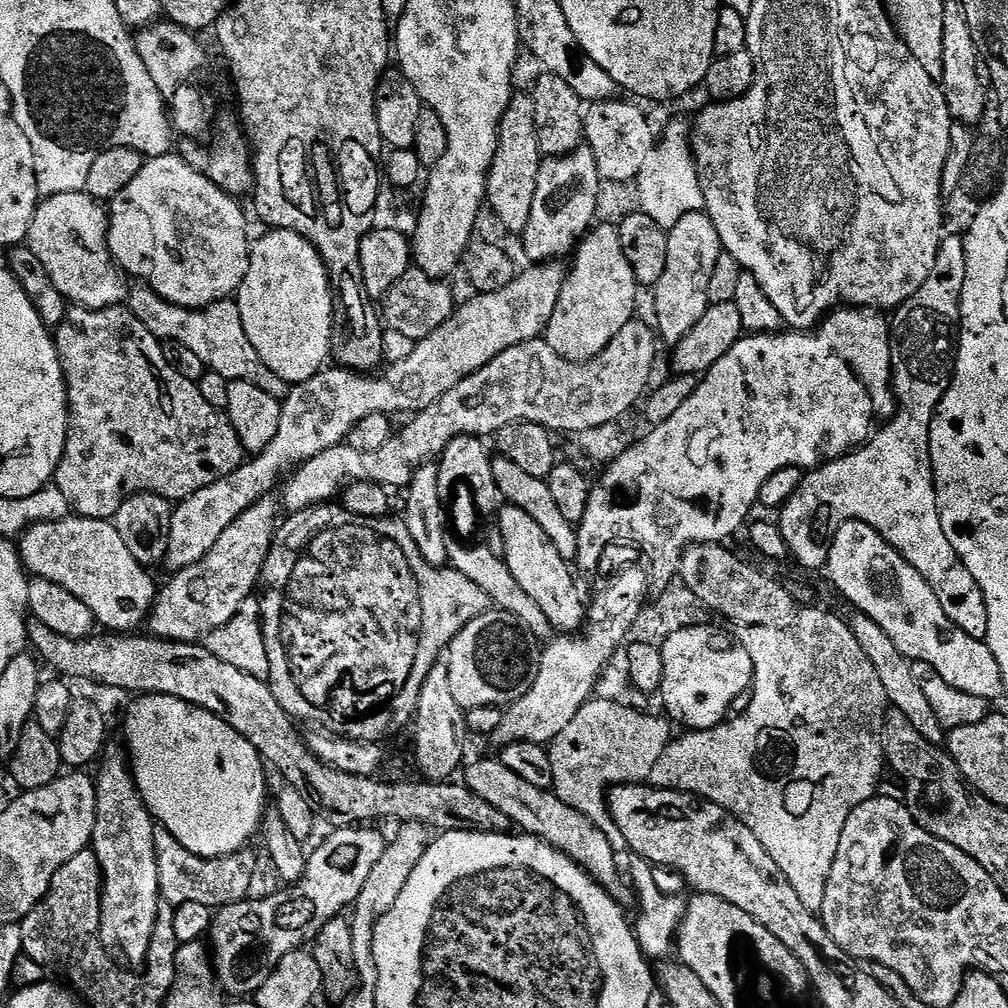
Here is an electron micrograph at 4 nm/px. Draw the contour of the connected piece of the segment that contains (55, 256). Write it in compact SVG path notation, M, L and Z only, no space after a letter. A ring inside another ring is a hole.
M87 191L54 194L41 199L30 222L26 246L42 262L54 286L73 305L99 310L115 308L129 299L129 281L114 263L106 243L109 213Z

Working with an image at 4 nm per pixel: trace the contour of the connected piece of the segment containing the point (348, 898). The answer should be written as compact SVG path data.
M353 826L351 828L338 828L329 831L329 836L317 846L316 849L311 850L310 855L307 857L307 864L305 866L304 876L296 884L285 887L285 892L276 892L273 896L264 896L261 900L254 900L255 898L247 898L242 901L238 901L237 904L226 905L219 909L212 917L212 927L210 929L210 937L212 936L212 944L210 943L210 952L214 957L214 969L215 977L218 981L219 987L225 992L228 991L232 996L244 996L247 994L255 993L256 989L260 988L264 983L265 974L272 971L275 968L276 963L283 958L286 954L297 951L301 947L300 944L303 940L311 941L318 933L329 927L328 920L332 920L339 914L343 908L352 908L357 903L359 894L362 892L362 888L366 883L366 878L370 875L370 870L374 868L378 863L378 858L382 856L382 852L386 845L386 836L383 836L380 832L375 832L375 827L372 826Z

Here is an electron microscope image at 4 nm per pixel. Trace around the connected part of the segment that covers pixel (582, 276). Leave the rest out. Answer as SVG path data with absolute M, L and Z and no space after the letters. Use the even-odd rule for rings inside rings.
M584 260L570 264L566 283L558 298L558 306L550 318L546 329L548 345L568 360L581 362L589 359L590 354L597 356L606 350L608 341L637 315L634 287L634 270L630 267L619 268L608 264L605 268L591 268Z

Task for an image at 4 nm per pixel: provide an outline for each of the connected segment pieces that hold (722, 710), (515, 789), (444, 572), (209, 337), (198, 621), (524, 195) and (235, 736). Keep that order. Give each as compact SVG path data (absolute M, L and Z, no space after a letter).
M698 624L678 630L666 638L660 649L664 673L658 696L664 699L663 711L669 717L677 716L688 730L723 724L733 711L732 703L752 687L750 654L733 637L731 640L726 633L712 627Z
M500 758L494 760L476 760L468 769L463 769L462 783L478 798L490 802L517 829L527 835L537 836L546 841L552 848L565 852L572 861L580 865L597 884L609 890L615 889L620 880L620 868L616 865L616 852L608 841L608 836L600 828L595 828L593 821L576 808L570 807L556 797L555 791L545 790L526 782L526 778L519 777L514 770L505 766Z
M422 562L417 565L416 578L419 586L422 626L419 636L417 636L415 660L412 664L410 678L418 682L414 694L420 696L426 677L439 663L449 645L452 644L453 638L474 618L489 611L492 601L478 584L474 584L470 578L452 566L436 567Z
M140 286L137 292L135 289L134 300L135 296L136 317L146 326L146 330L156 335L157 340L173 340L174 343L189 348L205 364L205 369L222 374L227 381L245 380L277 398L288 395L289 385L265 366L260 355L254 350L250 338L246 338L246 330L242 326L242 318L235 299L217 300L209 308L193 310L171 304L147 286Z
M272 498L259 500L247 508L198 563L179 569L173 575L176 577L159 589L146 621L147 631L162 640L191 644L203 641L212 631L226 626L239 612L239 607L256 592L264 563L270 559L272 539L275 541L277 536L278 519Z
M516 106L509 107L500 121L496 157L488 172L486 204L515 234L523 232L530 218L541 163L540 147L536 144L536 126L532 123L531 115L527 111L519 112Z
M147 694L137 695L133 700L136 701L129 706L128 717L124 720L124 736L128 739L126 748L130 753L130 767L133 776L136 777L136 786L140 790L140 797L144 799L144 807L159 821L162 828L162 823L164 823L165 830L173 836L171 839L184 847L186 852L204 856L206 859L218 859L221 856L230 856L241 851L247 845L244 843L252 835L257 835L266 813L266 806L264 806L264 795L268 792L267 786L264 785L264 768L266 769L266 764L261 757L260 751L246 738L242 738L242 734L238 734L238 730L231 728L227 720L223 720L221 716L216 716L212 712L198 707L197 704L190 703L188 700L180 700L176 696L150 696Z

